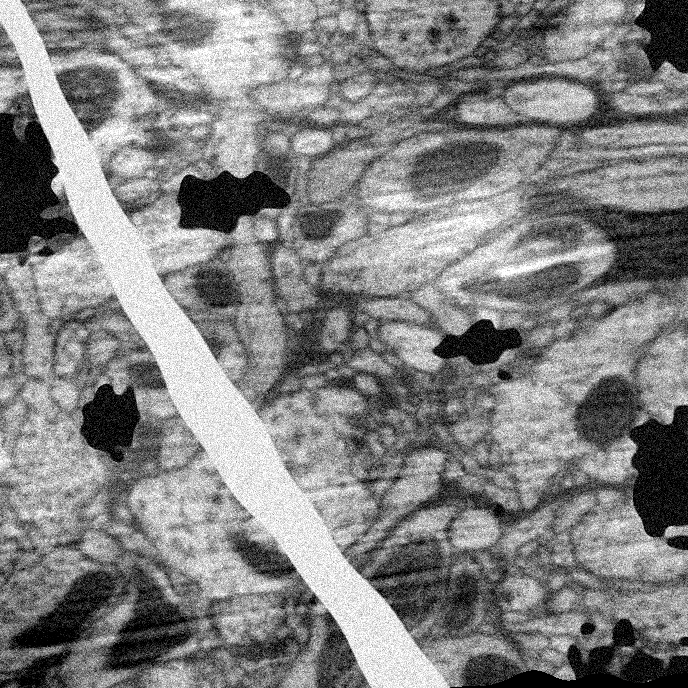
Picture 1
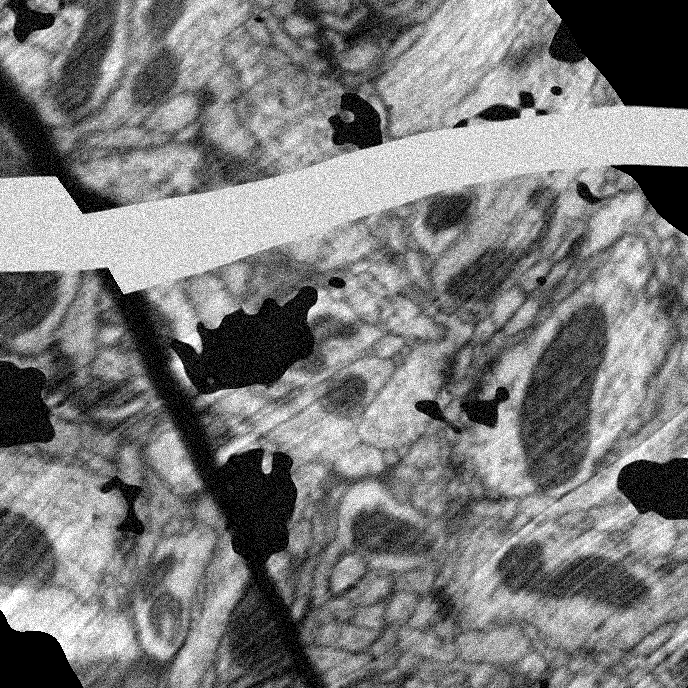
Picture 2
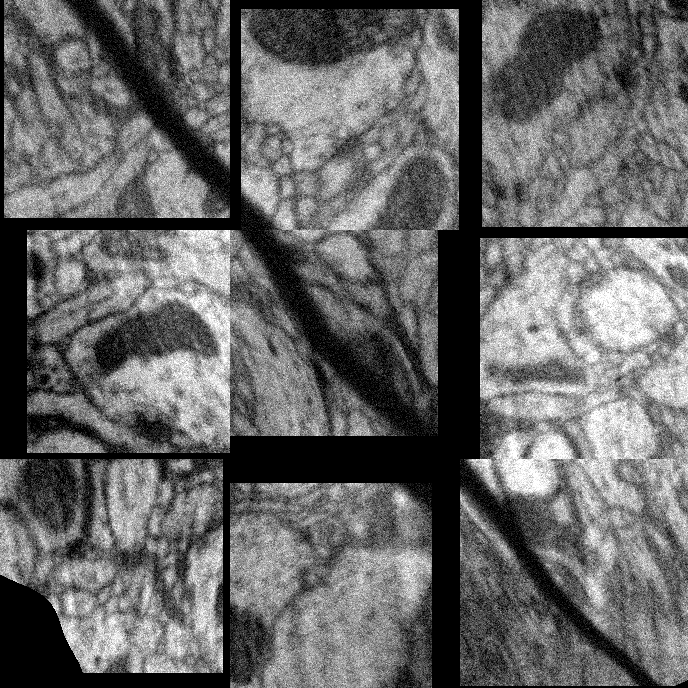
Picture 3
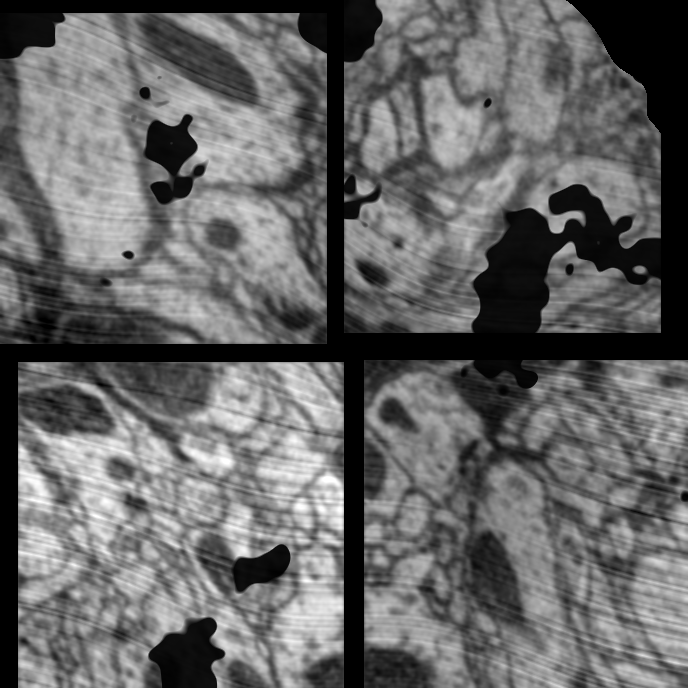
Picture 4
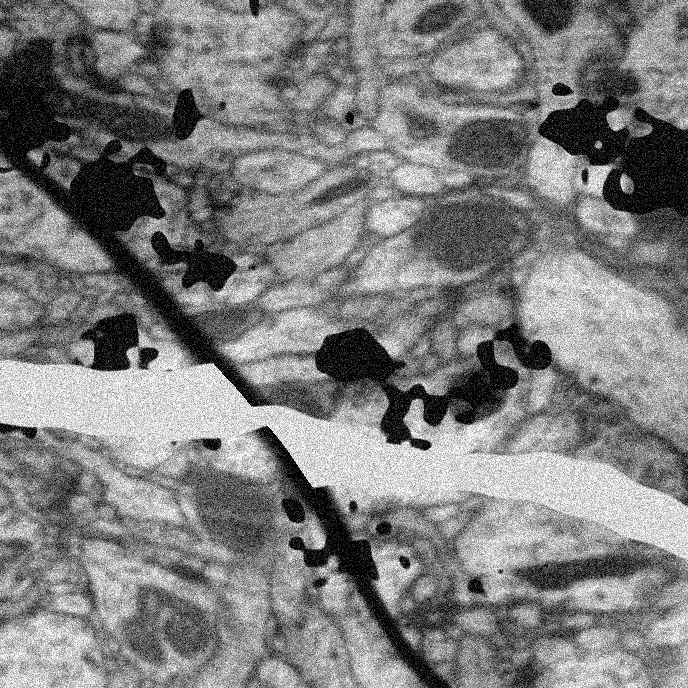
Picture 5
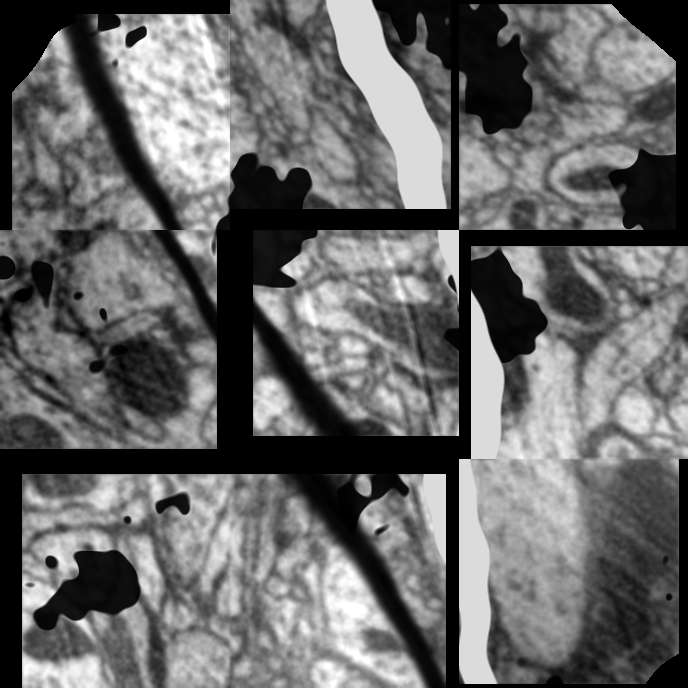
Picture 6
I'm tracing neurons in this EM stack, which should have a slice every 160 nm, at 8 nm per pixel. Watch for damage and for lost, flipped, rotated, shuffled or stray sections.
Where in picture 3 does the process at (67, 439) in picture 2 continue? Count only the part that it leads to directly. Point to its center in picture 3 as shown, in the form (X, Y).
(191, 512)

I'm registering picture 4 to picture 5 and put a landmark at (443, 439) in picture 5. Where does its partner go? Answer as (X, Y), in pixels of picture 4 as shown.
(271, 241)

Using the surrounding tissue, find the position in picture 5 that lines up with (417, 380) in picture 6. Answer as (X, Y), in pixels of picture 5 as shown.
(468, 284)

